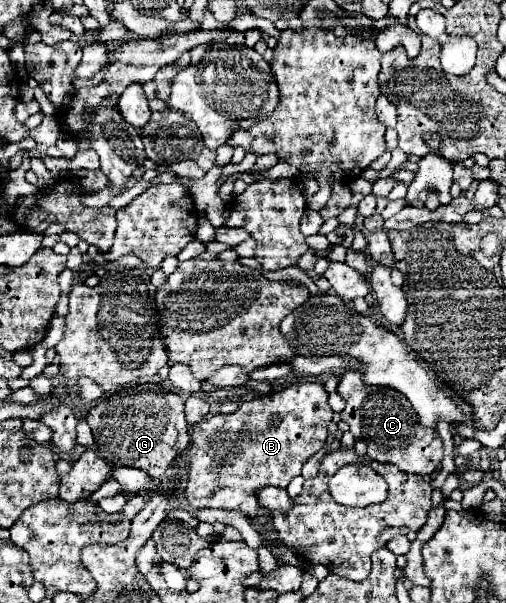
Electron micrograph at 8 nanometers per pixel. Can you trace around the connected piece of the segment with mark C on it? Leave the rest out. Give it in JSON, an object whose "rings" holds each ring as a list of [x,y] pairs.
{"rings":[[[344,371],[338,383],[338,395],[346,401],[346,409],[340,413],[342,421],[350,425],[356,439],[368,447],[368,457],[380,463],[392,463],[404,473],[430,475],[442,461],[442,441],[434,429],[422,427],[410,401],[390,387],[366,387],[358,371]]]}

